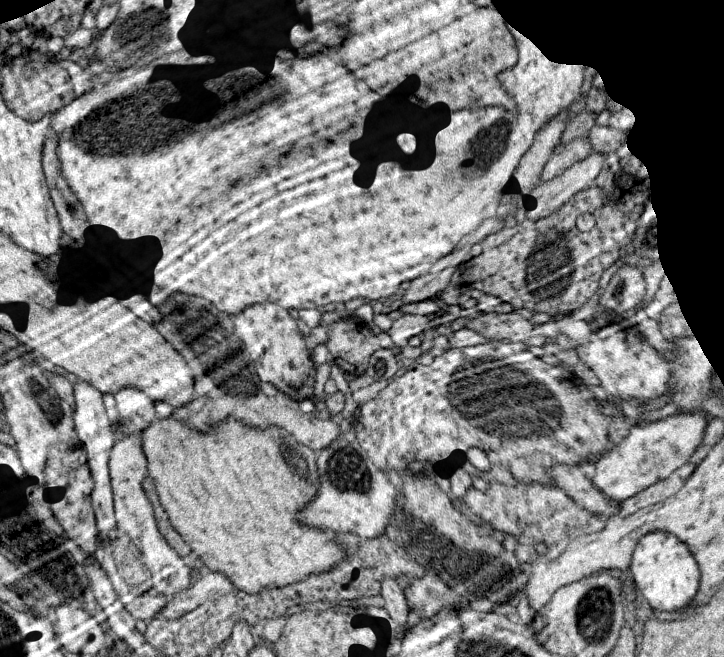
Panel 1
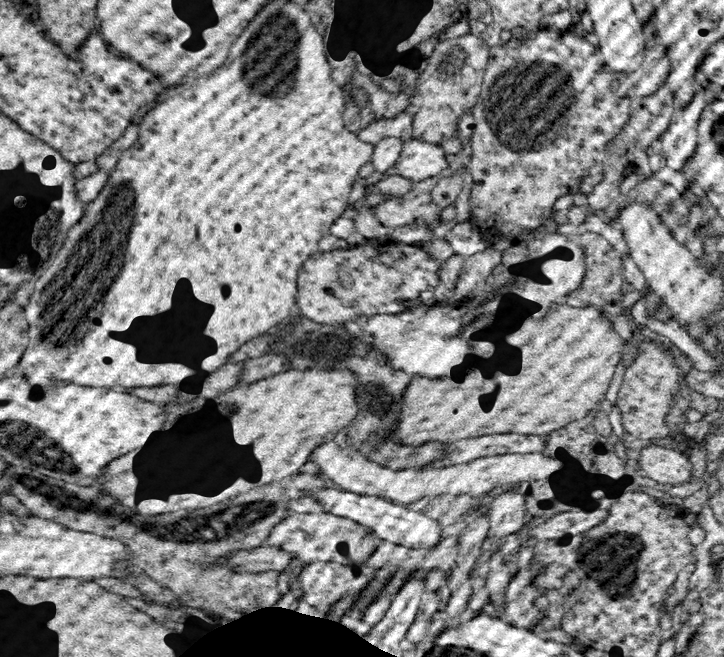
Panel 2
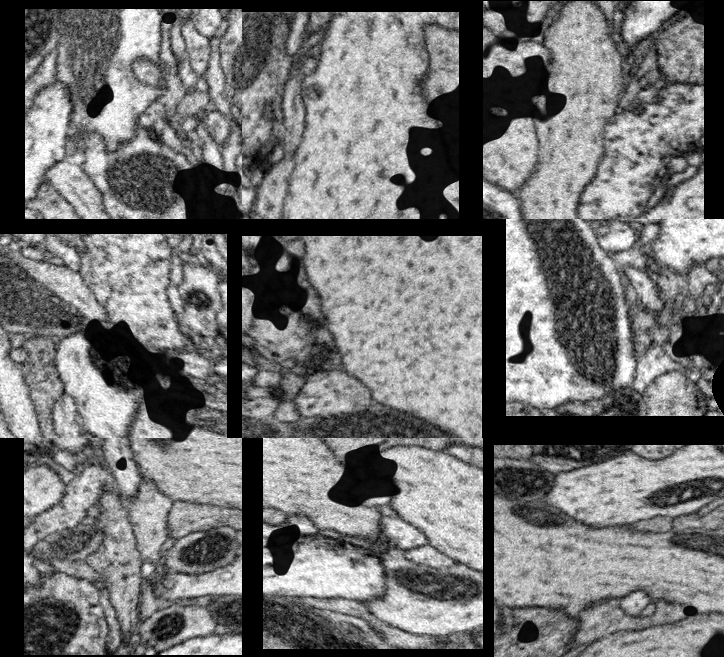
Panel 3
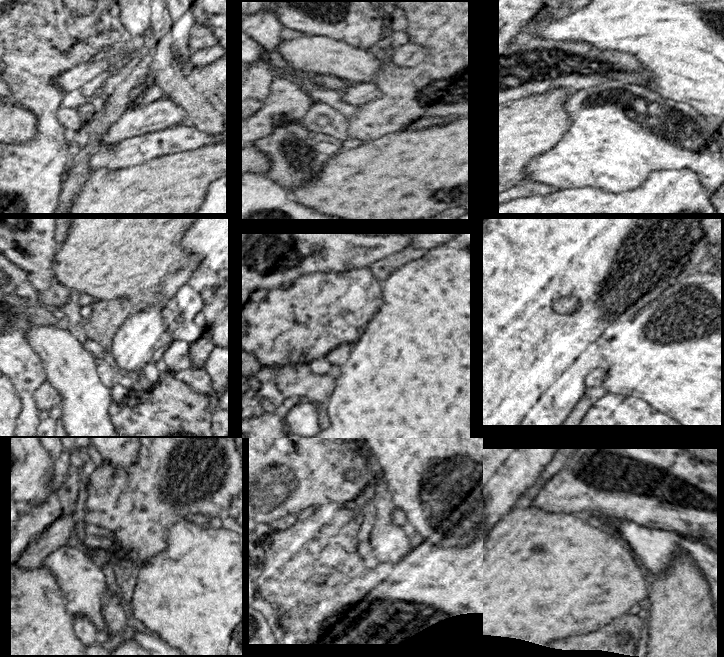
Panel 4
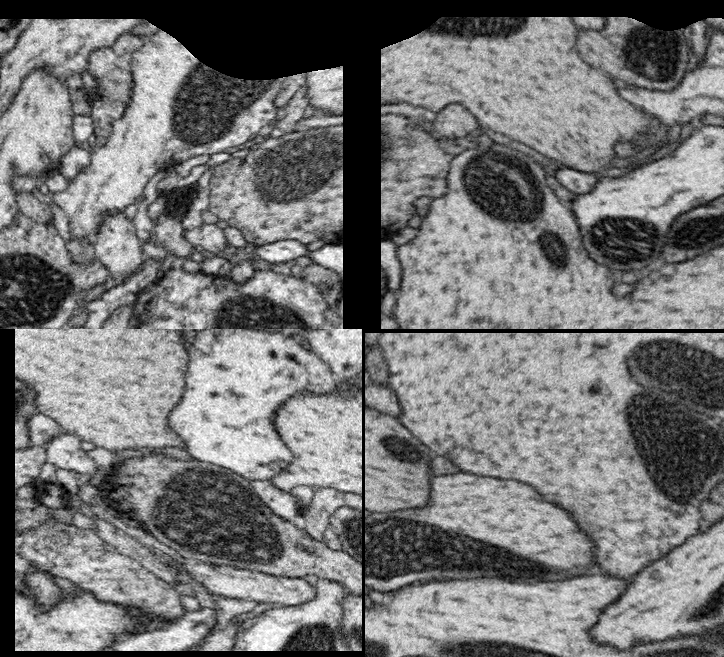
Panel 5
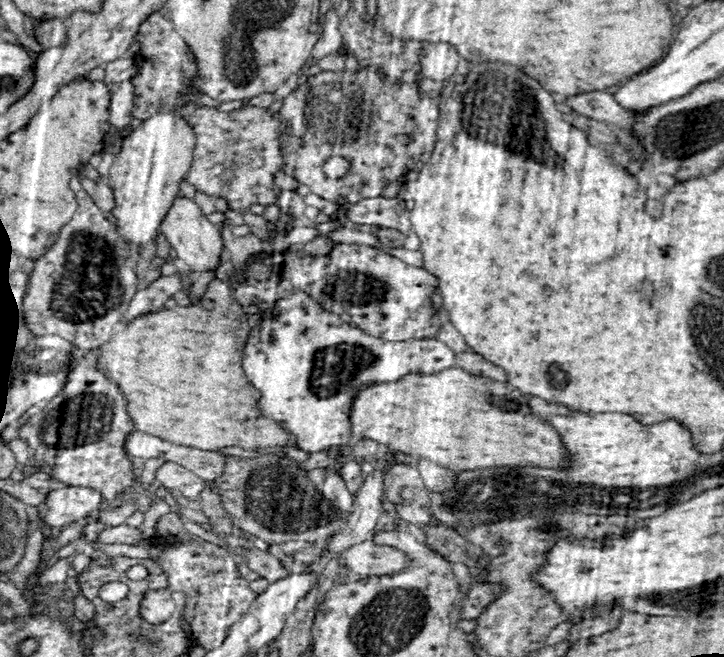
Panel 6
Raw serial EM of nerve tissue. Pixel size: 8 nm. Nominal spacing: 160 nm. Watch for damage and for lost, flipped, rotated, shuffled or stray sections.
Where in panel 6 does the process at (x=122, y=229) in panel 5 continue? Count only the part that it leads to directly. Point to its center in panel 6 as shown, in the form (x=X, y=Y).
(x=198, y=243)

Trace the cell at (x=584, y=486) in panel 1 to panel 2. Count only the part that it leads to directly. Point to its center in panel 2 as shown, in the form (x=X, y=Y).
(x=646, y=80)

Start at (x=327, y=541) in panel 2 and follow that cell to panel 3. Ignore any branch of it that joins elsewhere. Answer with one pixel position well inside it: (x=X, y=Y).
(x=424, y=602)

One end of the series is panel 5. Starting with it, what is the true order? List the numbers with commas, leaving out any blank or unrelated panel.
5, 6, 4, 2, 1, 3

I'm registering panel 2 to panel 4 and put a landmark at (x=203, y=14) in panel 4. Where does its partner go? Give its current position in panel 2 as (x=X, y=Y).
(x=474, y=567)

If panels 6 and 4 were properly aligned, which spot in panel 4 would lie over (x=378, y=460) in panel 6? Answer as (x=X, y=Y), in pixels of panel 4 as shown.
(x=293, y=147)

